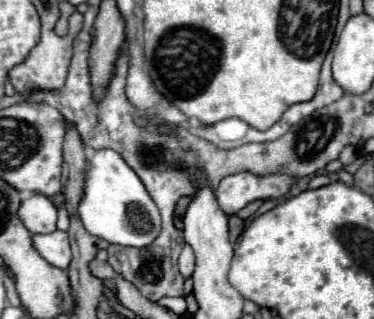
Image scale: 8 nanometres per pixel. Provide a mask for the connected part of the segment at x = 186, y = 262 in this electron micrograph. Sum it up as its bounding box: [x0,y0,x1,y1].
[178,245,194,279]

